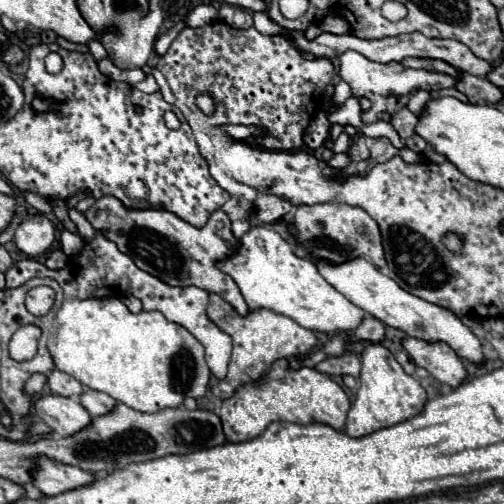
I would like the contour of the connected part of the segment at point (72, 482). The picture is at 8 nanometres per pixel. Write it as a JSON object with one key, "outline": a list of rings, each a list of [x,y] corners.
{"outline":[[[38,457],[32,477],[34,477],[34,485],[44,495],[60,495],[64,491],[84,487],[96,479],[92,473],[80,471],[80,467],[56,463],[54,459],[46,459],[46,457]]]}

